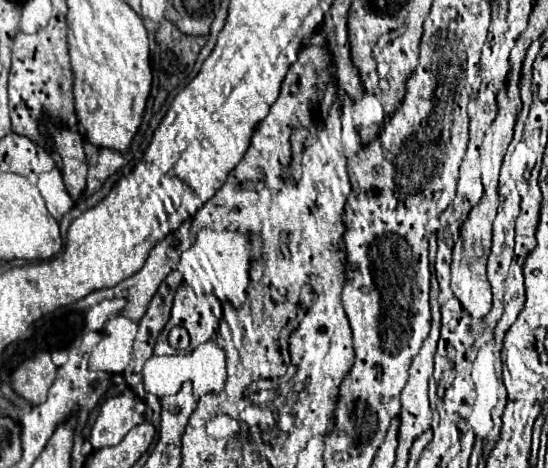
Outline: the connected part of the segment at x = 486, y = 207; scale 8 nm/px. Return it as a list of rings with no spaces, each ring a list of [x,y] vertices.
[[[490,167],[490,171],[484,171],[484,197],[480,199],[480,203],[470,211],[468,219],[462,225],[462,233],[460,233],[460,241],[454,245],[452,251],[452,279],[450,279],[450,289],[456,295],[456,299],[460,301],[462,309],[466,313],[470,313],[472,317],[480,319],[486,317],[490,307],[492,307],[492,291],[490,291],[490,283],[486,281],[486,257],[490,253],[490,225],[492,219],[496,217],[496,209],[498,209],[498,201],[500,201],[500,193],[498,193],[498,167]]]

